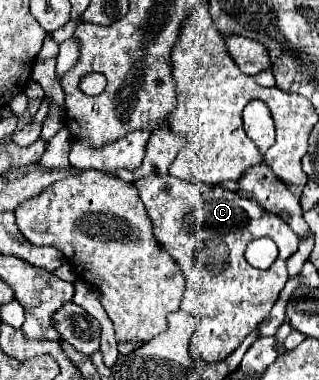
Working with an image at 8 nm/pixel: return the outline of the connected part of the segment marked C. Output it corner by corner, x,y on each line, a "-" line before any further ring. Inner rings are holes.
147,130
131,132
119,138
117,142
101,146
97,150
85,146
83,142
73,142
69,152
69,162
73,168
79,170
77,172
79,176
67,176
65,180
59,180
43,188
39,196
21,202
17,206
17,226
31,244
59,248
65,254
65,258
73,264
77,276
87,284
97,286
97,290
101,292
101,304
115,326
117,342
147,342
163,334
163,330
167,328
167,314
181,308
183,312
189,312
199,320
199,328
191,338
191,348
189,348
191,356
201,364
221,362
271,312
279,292
289,280
285,260
297,252
299,236
277,214
271,214
265,208
261,208
257,202
241,198
239,194
223,190
221,186
187,182
171,174
147,176
131,184
131,182
123,182
121,178
113,178
111,174
105,174
115,170
135,170
137,166
141,166
149,134
151,132
-
263,236
271,238
279,248
277,260
267,270
253,268
245,260
247,244

